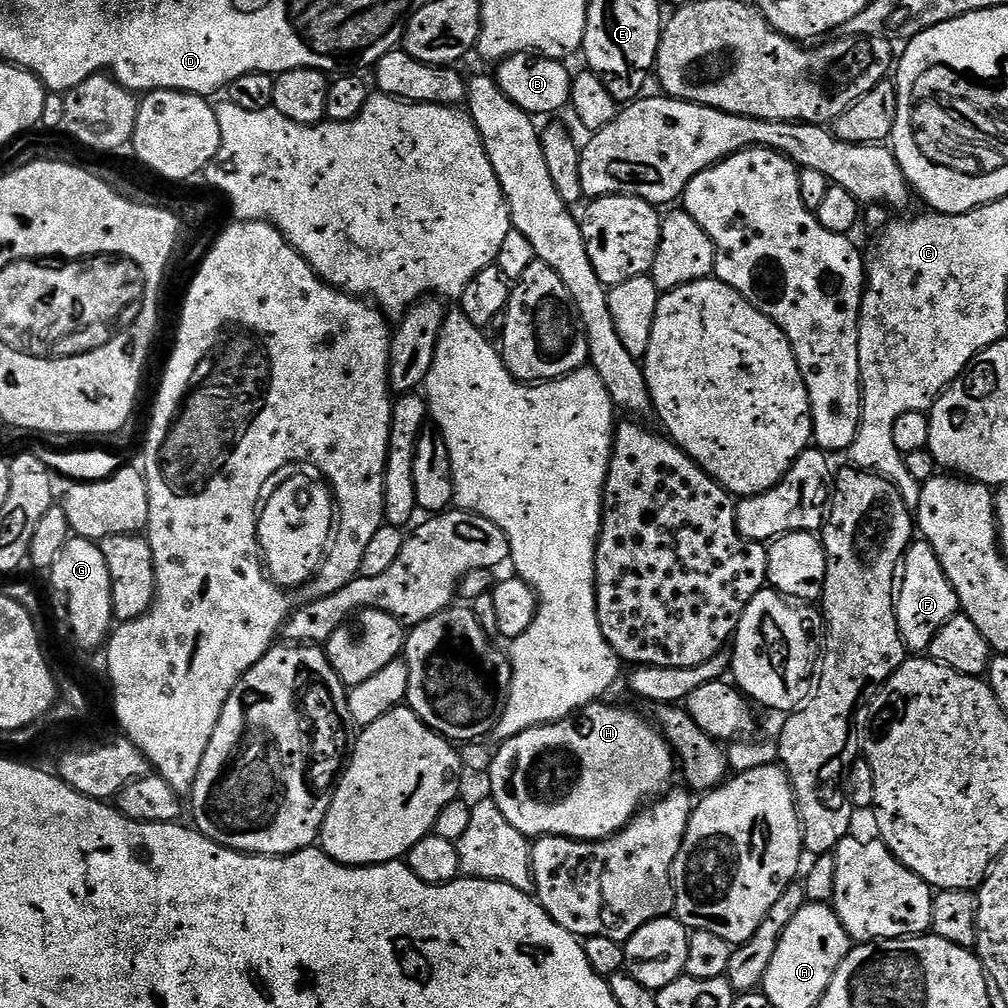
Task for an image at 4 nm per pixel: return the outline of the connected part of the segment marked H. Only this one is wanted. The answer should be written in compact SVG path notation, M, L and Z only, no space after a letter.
M608 702L587 704L586 707L580 709L577 715L567 716L564 720L553 724L543 724L540 728L531 728L499 745L500 752L498 748L498 751L493 755L492 765L489 766L486 773L486 780L492 787L490 798L496 803L498 810L502 810L502 814L506 814L506 822L510 822L510 826L514 826L514 830L518 830L529 838L565 836L571 840L607 840L608 837L621 832L645 805L669 791L670 785L668 783L672 780L672 771L675 768L677 771L678 761L672 747L664 739L663 731L651 719L648 719L649 721L643 720L638 713L631 712L628 708L615 708L612 704L604 703Z

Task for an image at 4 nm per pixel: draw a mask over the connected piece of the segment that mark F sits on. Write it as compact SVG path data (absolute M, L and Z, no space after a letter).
M923 538L909 544L902 561L902 579L899 581L896 597L896 621L900 637L904 639L905 649L912 654L927 653L928 647L934 642L934 638L942 630L942 626L946 626L946 622L950 622L950 618L954 618L959 612L958 594L954 590L954 586L950 586L950 582L942 570L942 562L938 562L938 554L934 554L934 546L930 546Z

